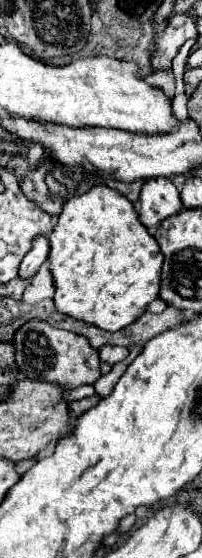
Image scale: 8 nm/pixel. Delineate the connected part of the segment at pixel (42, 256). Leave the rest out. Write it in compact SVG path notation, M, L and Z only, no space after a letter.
M39 236L39 238L33 242L31 252L23 258L23 262L21 262L21 266L19 266L19 278L27 280L27 278L35 276L37 270L39 270L39 266L47 260L47 254L49 254L49 242L47 242L47 238Z

